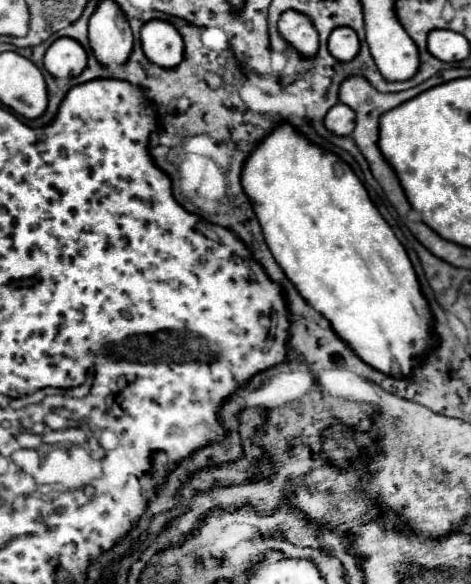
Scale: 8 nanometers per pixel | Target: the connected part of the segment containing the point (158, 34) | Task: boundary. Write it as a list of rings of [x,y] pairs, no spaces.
[[[167,21],[145,23],[141,27],[141,47],[145,57],[163,69],[173,69],[183,61],[183,39]]]

